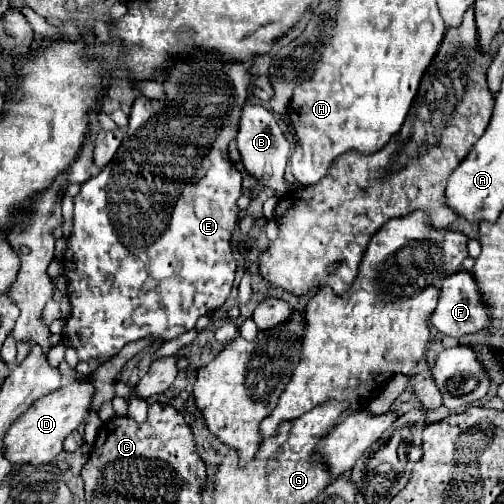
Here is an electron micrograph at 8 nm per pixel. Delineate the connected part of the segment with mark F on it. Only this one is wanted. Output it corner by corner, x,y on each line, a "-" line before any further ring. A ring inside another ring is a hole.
456,272
452,276
448,276
444,282
442,282
442,288
440,288
440,300
438,300
438,306
430,318
432,326
440,332
440,334
446,334
446,336
466,336
466,334
474,334
474,332
480,332
488,326
488,310
486,306
482,304
480,300
480,292
476,288
476,282
472,278
472,274
468,272

